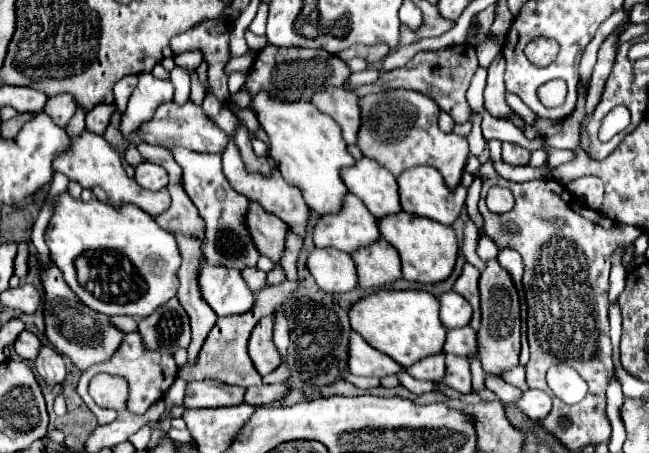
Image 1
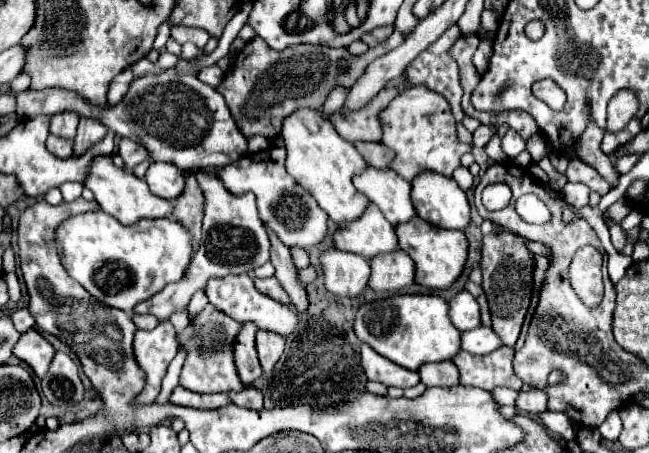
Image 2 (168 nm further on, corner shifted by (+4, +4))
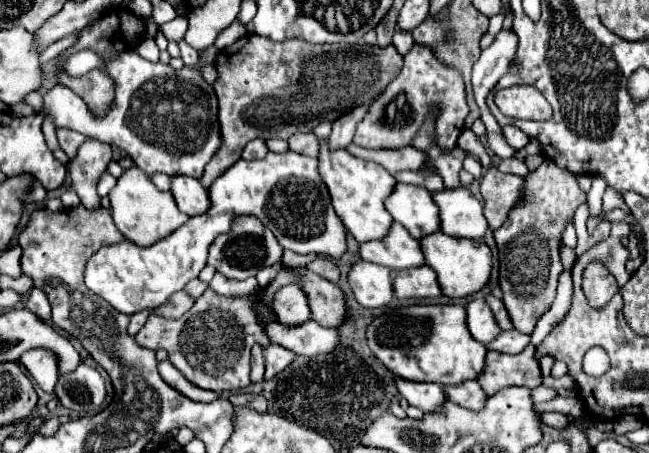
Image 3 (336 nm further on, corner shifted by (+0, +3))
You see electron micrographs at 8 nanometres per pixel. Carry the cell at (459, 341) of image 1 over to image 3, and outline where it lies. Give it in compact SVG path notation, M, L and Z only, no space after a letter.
M501 331L493 343L487 343L489 351L501 351L501 353L519 353L523 347L529 345L529 335L523 335L519 331Z

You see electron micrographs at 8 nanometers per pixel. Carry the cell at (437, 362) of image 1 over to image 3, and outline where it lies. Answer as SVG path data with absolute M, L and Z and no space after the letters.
M465 381L455 387L443 387L443 391L447 399L459 403L461 407L469 407L469 409L481 409L487 399L477 381Z

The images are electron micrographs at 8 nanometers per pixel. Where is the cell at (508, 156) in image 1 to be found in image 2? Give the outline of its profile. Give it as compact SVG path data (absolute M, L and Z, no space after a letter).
M507 130L507 134L501 138L501 148L509 158L515 158L525 150L525 140L515 130Z

